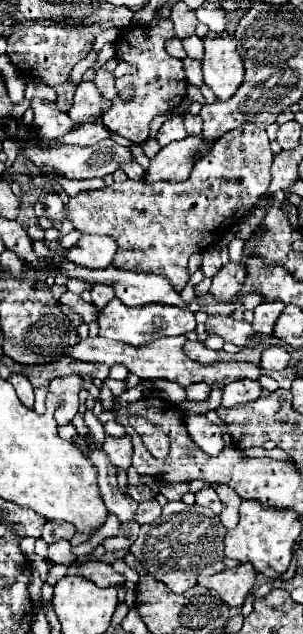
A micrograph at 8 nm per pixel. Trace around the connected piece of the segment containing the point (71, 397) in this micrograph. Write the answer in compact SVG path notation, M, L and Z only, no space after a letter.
M78 375L56 377L50 381L50 391L60 397L60 405L54 411L54 419L58 425L68 425L78 413L78 393L82 389L82 379Z

